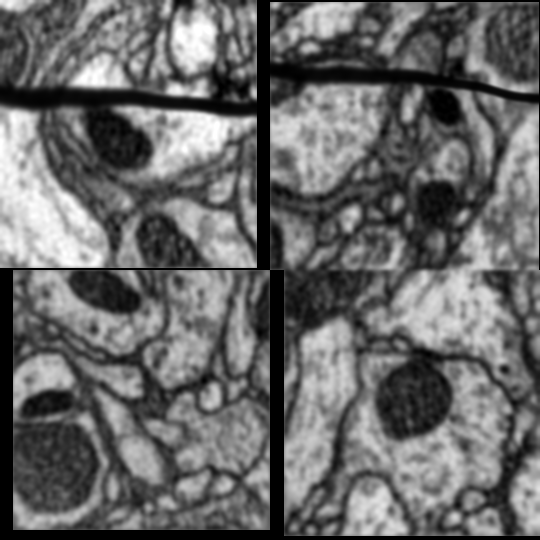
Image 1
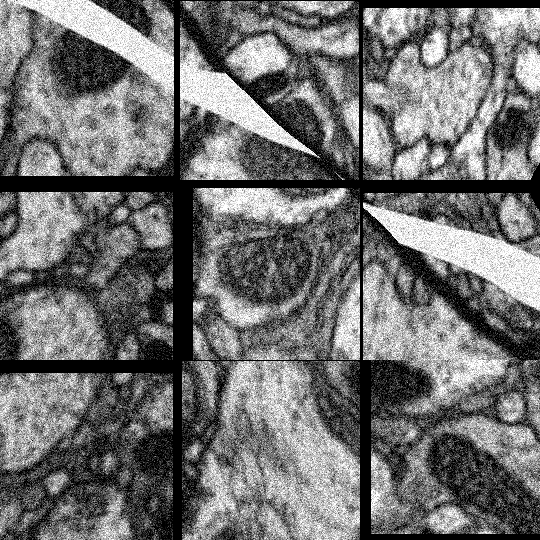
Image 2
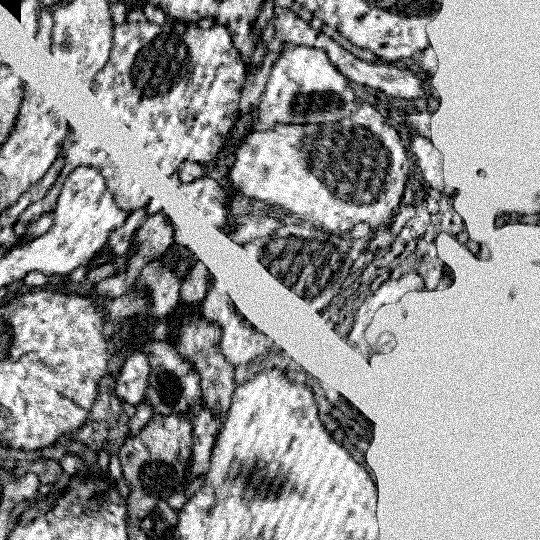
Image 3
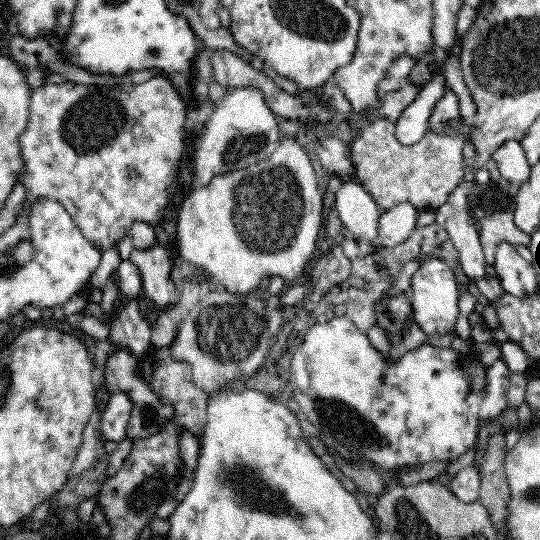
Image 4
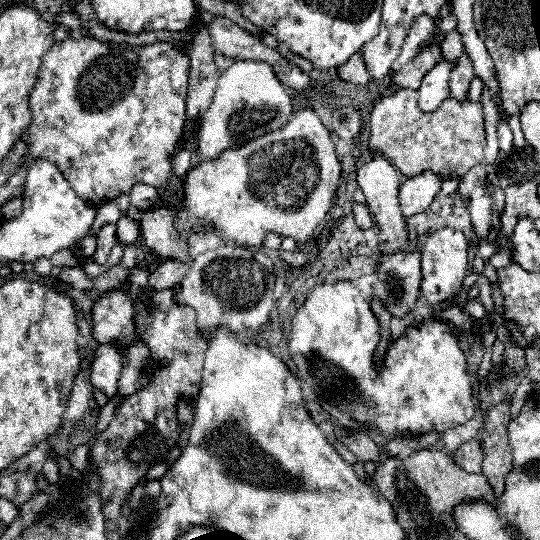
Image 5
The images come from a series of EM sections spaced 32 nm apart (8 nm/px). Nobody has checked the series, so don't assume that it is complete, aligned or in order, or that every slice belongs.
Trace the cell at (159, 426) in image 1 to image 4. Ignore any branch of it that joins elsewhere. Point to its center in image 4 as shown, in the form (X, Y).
(335, 157)

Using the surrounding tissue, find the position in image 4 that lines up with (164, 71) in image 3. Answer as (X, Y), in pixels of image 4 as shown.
(95, 129)

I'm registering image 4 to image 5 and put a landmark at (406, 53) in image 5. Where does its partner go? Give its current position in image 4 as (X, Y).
(385, 85)

